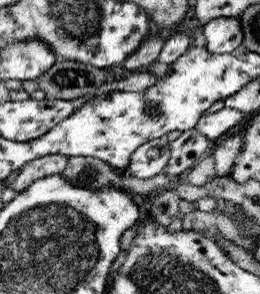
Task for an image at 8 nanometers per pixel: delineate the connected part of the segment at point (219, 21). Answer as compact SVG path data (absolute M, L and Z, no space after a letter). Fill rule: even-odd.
M220 17L203 25L205 48L214 54L232 52L243 43L243 32L238 17Z

